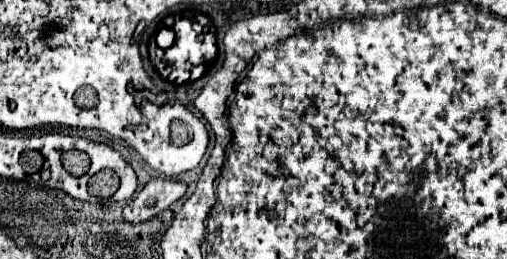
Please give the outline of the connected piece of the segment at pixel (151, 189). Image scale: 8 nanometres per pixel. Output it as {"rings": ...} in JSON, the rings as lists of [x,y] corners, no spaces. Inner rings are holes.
{"rings":[[[152,179],[144,189],[124,207],[124,219],[132,225],[154,219],[186,193],[186,183],[172,179]]]}

